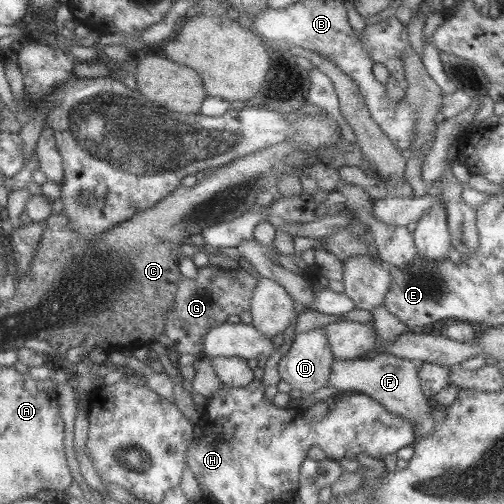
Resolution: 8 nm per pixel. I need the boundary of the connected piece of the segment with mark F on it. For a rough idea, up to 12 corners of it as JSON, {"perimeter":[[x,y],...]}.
{"perimeter":[[389,354],[333,360],[327,386],[363,393],[431,435],[418,363]]}

